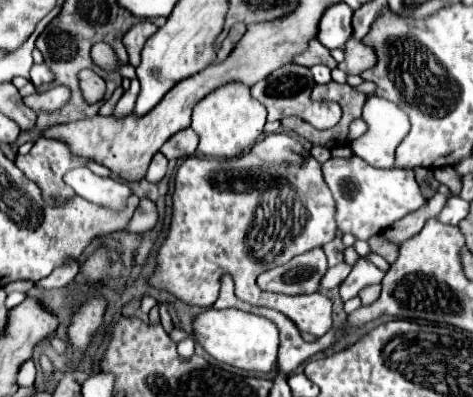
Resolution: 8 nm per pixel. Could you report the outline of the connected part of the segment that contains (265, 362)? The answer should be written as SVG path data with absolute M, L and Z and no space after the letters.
M205 309L193 319L193 334L198 343L217 361L233 365L245 371L269 373L277 365L279 335L277 327L259 315L245 313L239 309Z

